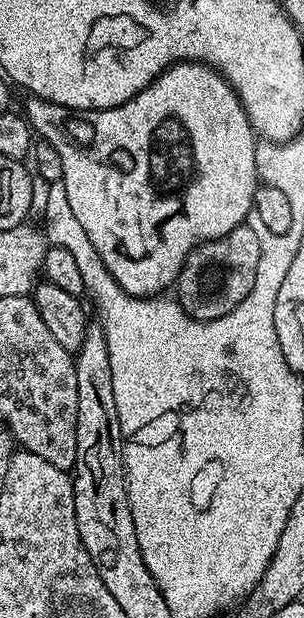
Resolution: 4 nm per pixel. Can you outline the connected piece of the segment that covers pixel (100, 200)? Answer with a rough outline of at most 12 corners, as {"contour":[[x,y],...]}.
{"contour":[[205,63],[103,111],[27,98],[130,295],[254,210],[256,132]]}

